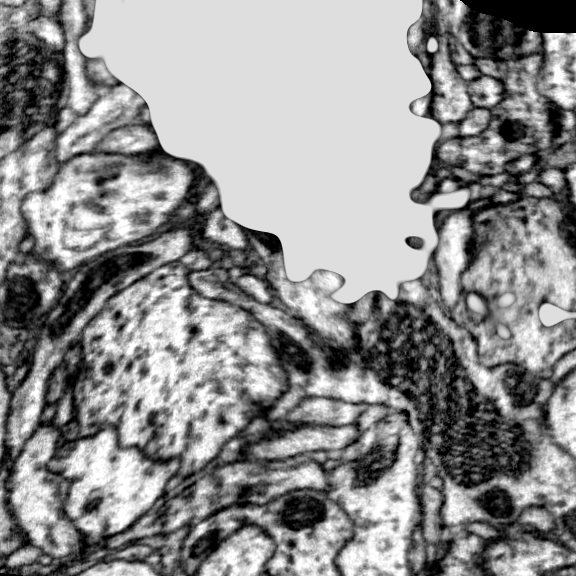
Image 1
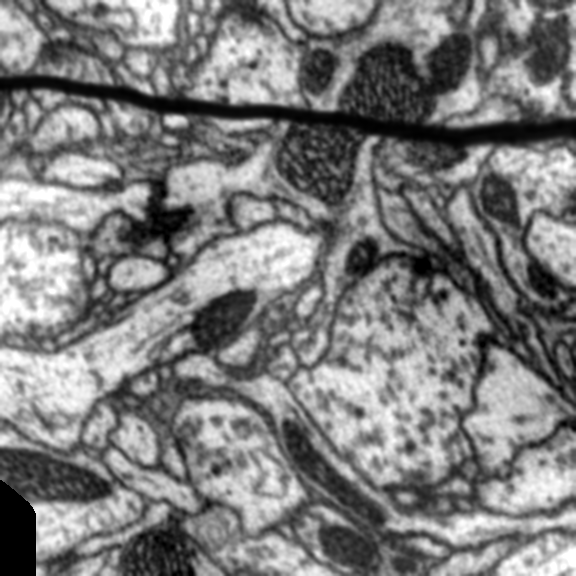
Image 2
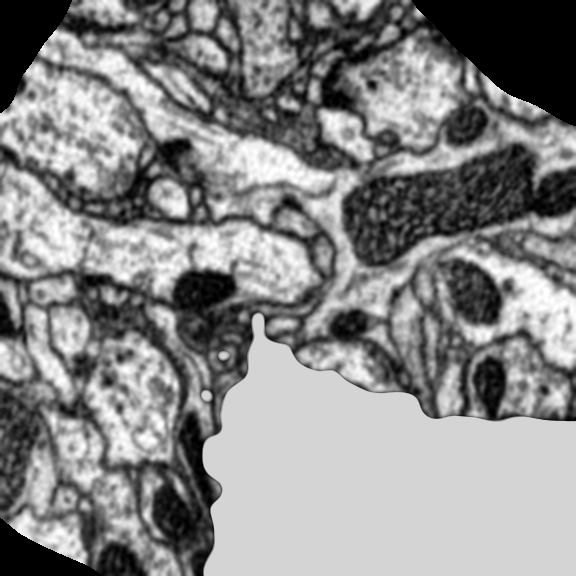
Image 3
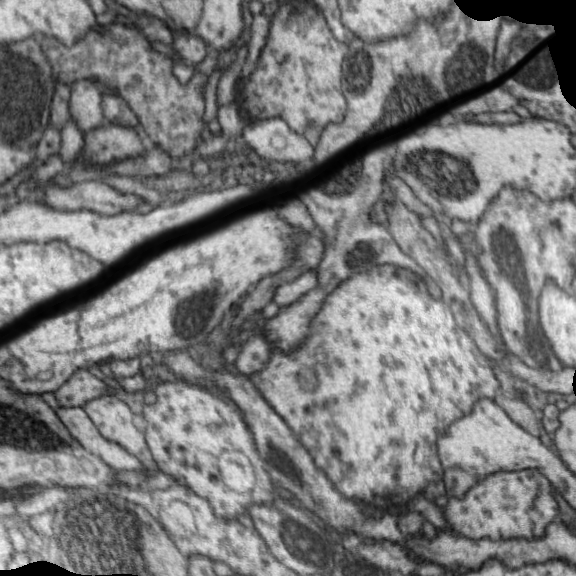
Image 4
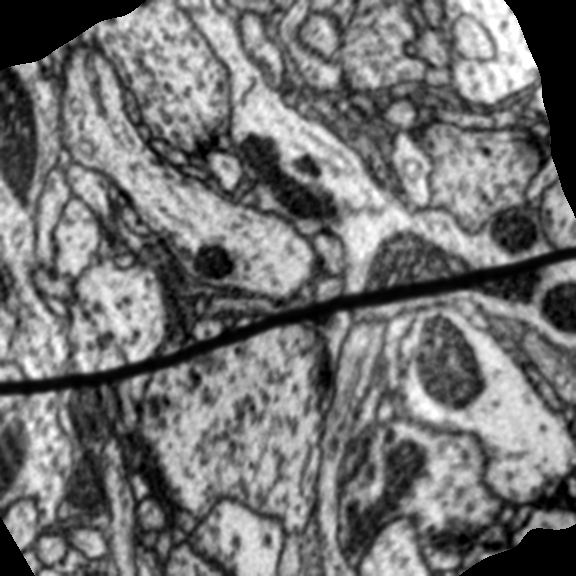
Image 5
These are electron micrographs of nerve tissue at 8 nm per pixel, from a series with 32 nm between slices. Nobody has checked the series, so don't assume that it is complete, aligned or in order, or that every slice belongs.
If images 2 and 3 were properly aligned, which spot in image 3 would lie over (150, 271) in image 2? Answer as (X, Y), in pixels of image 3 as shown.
(182, 205)

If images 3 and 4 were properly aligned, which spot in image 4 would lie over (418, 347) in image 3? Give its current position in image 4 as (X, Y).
(430, 249)

